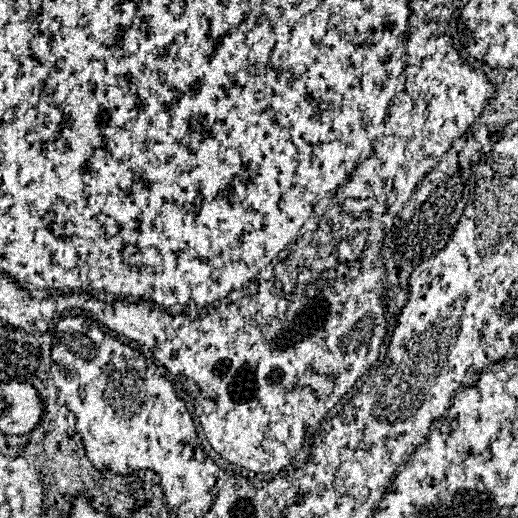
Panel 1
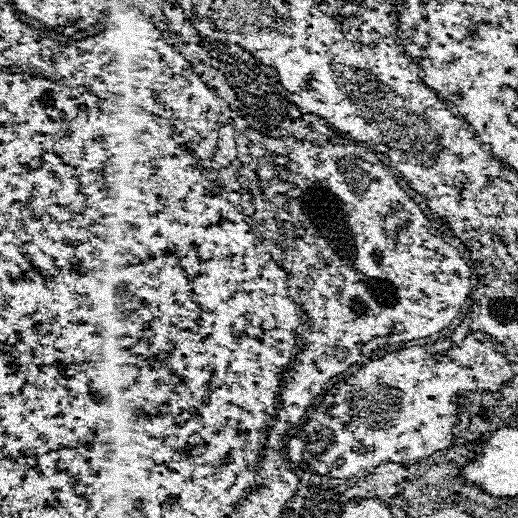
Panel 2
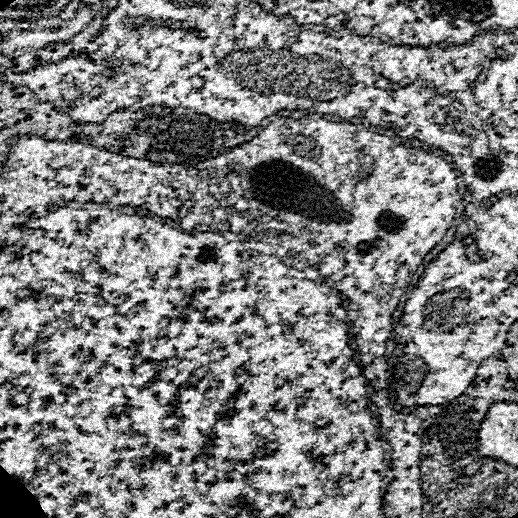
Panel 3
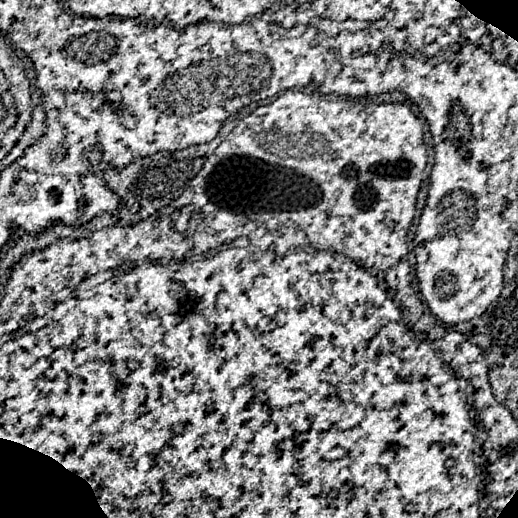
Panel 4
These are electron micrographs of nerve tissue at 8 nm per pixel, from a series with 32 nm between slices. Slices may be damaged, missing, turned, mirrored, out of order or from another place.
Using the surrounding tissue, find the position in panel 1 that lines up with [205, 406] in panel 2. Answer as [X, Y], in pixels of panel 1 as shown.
[100, 229]

